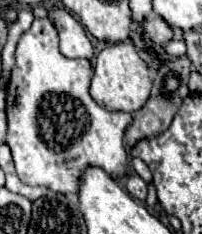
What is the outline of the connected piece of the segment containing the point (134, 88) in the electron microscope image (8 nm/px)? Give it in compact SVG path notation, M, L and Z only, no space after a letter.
M117 42L105 46L95 60L95 76L91 82L93 100L111 110L111 112L137 112L149 98L151 78L149 78L149 62L145 62L131 42Z

